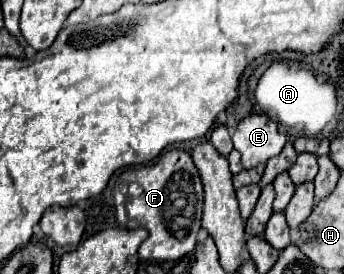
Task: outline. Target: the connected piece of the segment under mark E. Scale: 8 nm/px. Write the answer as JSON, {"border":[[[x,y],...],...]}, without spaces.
{"border":[[[250,115],[238,123],[232,141],[242,155],[244,169],[250,169],[276,157],[286,145],[288,135],[268,115]]]}

